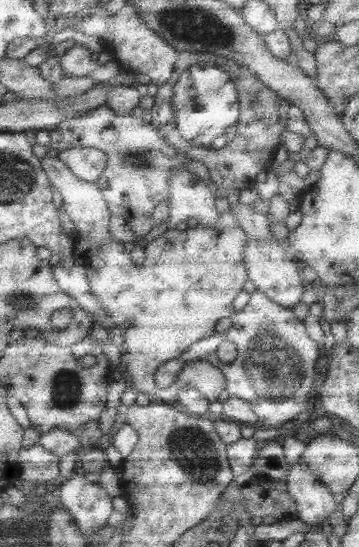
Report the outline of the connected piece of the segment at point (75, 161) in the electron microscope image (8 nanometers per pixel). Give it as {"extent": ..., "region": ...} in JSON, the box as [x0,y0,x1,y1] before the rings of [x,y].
{"extent":[55,148,109,183],"region":[[[68,148],[55,155],[86,182],[97,183],[109,166],[108,154],[97,148]]]}

